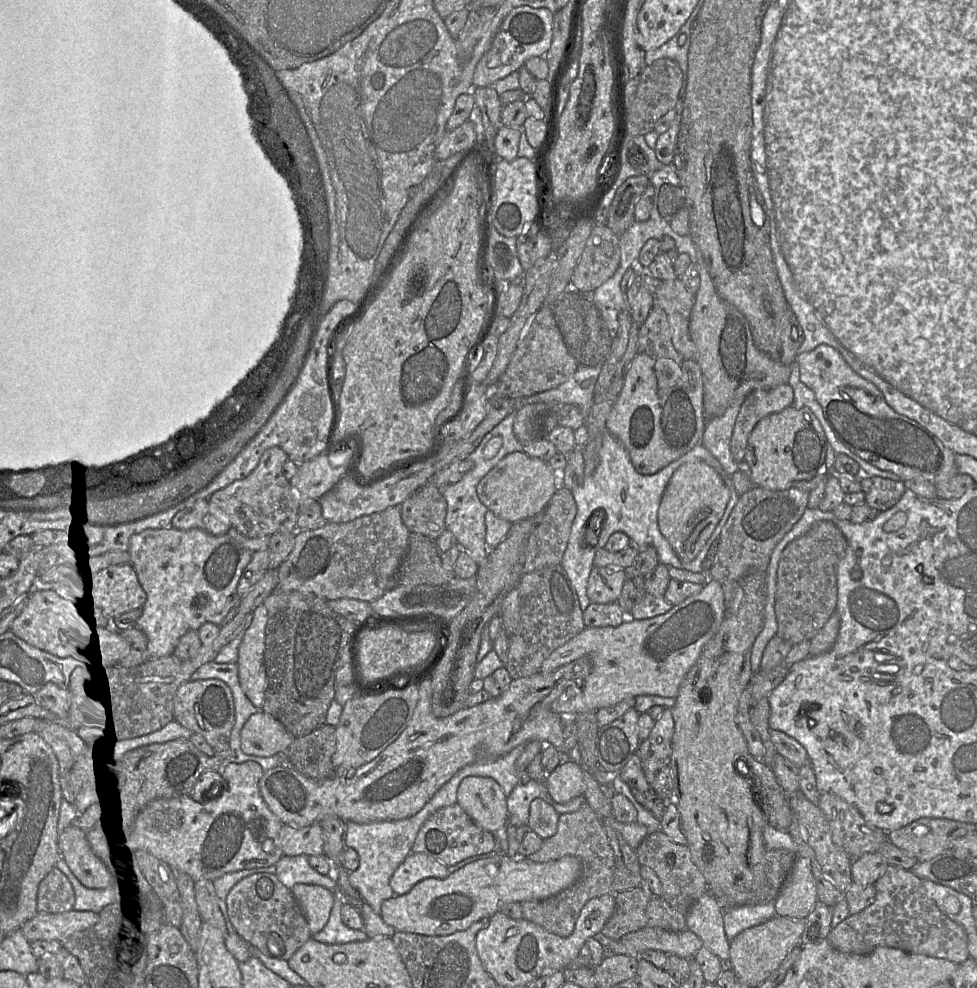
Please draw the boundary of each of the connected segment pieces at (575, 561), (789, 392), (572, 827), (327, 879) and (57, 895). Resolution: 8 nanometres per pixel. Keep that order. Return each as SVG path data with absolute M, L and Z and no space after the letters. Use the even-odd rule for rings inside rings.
M609 431L604 434L599 451L599 462L595 471L592 475L585 476L585 480L580 486L571 490L577 503L577 514L561 562L576 590L582 611L591 603L587 595L587 585L589 575L594 567L595 553L598 549L605 547L608 539L615 532L620 531L627 534L631 539L631 543L638 549L653 546L657 551L659 563L683 569L683 563L659 530L657 514L664 491L675 470L685 463L694 461L703 461L712 467L720 475L730 492L730 499L724 514L705 544L711 547L719 538L724 525L739 500L739 496L731 481L731 476L724 471L719 461L702 444L699 444L657 473L642 475L634 468L630 455L623 444ZM589 521L592 528L598 529L599 534L596 546L584 544L585 531L587 526L589 526Z
M782 384L770 389L755 390L742 401L730 441L734 461L744 466L748 438L753 428L764 417L792 406L793 400L793 388L789 384Z
M586 802L575 812L560 814L556 834L545 839L541 848L527 858L544 863L565 856L574 856L581 860L582 872L579 878L571 886L553 896L521 903L523 919L563 938L572 934L580 912L589 900L612 893L614 852L601 819Z
M307 855L281 857L275 864L275 875L289 889L296 884L314 884L336 893L338 886L332 876L322 875L313 869Z
M57 867L39 883L37 910L45 913L62 913L73 909L75 894L65 874Z

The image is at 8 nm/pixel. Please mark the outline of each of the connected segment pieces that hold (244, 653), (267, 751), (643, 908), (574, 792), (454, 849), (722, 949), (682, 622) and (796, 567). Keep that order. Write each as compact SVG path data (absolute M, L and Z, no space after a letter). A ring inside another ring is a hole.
M263 604L253 612L253 620L239 646L238 677L241 688L258 709L262 709L267 687L265 668L265 629L268 611Z
M263 710L252 714L240 733L242 751L260 757L286 752L293 738L279 720Z
M643 879L641 886L614 894L614 912L600 933L612 940L619 940L647 926L647 907L653 896Z
M564 759L544 779L547 792L558 803L567 803L585 792L584 767Z
M458 803L442 807L432 813L421 825L412 845L413 852L426 854L446 866L452 866L472 856L492 852L494 848L493 833L478 827Z
M712 894L699 897L685 915L687 929L700 937L705 947L724 963L730 957L728 940L722 916L722 907Z
M710 579L702 590L674 605L668 612L647 619L625 620L617 627L586 627L579 634L556 648L542 663L540 672L549 673L581 657L592 659L592 672L583 686L570 686L552 704L552 711L562 717L613 706L627 698L655 695L676 698L689 670L696 664L707 642L717 633L726 614L726 602L720 583Z
M818 521L781 553L775 596L777 635L792 645L811 640L826 624L837 605L836 570L845 554L847 540L830 521Z

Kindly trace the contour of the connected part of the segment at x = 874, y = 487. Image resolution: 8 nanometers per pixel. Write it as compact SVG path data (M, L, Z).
M862 475L860 483L865 503L879 512L893 507L906 491L902 480L894 481L878 476Z

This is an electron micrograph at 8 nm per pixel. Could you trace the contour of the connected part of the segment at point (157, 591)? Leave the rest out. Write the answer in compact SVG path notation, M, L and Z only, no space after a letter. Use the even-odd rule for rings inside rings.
M146 529L129 539L130 564L146 593L142 615L136 623L147 636L147 656L159 658L172 655L179 639L189 630L198 630L205 623L220 625L229 611L239 602L237 585L254 552L244 548L227 534L214 536L201 529Z

